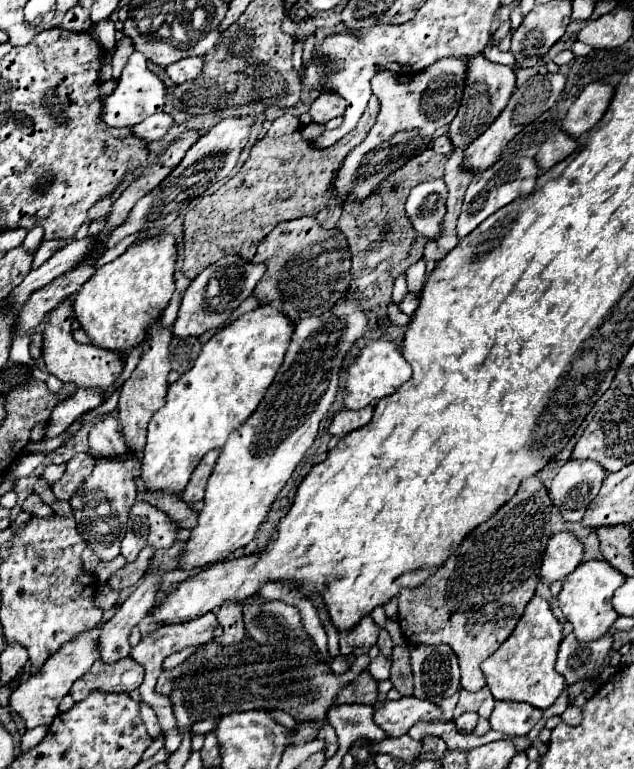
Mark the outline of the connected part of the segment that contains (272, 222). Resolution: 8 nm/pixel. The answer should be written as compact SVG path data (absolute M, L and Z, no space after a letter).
M284 114L276 118L268 134L254 142L238 174L214 194L202 198L184 216L182 274L194 280L206 264L210 266L230 252L252 260L258 242L284 220L312 216L322 228L334 228L340 218L338 208L344 204L344 198L328 196L338 166L338 142L328 148L318 148L304 140L302 124L296 116Z

